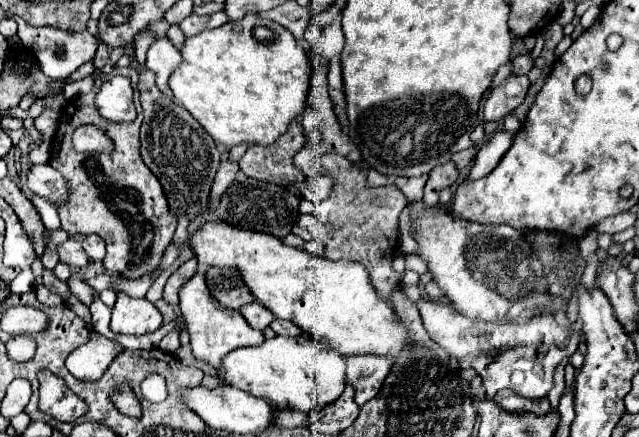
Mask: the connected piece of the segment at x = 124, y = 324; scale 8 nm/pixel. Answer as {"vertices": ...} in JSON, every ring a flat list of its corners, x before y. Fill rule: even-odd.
{"vertices":[[118,294,116,306,112,308,110,330,114,334,134,334,142,336,154,332,162,324,162,314,146,298,128,298]]}

